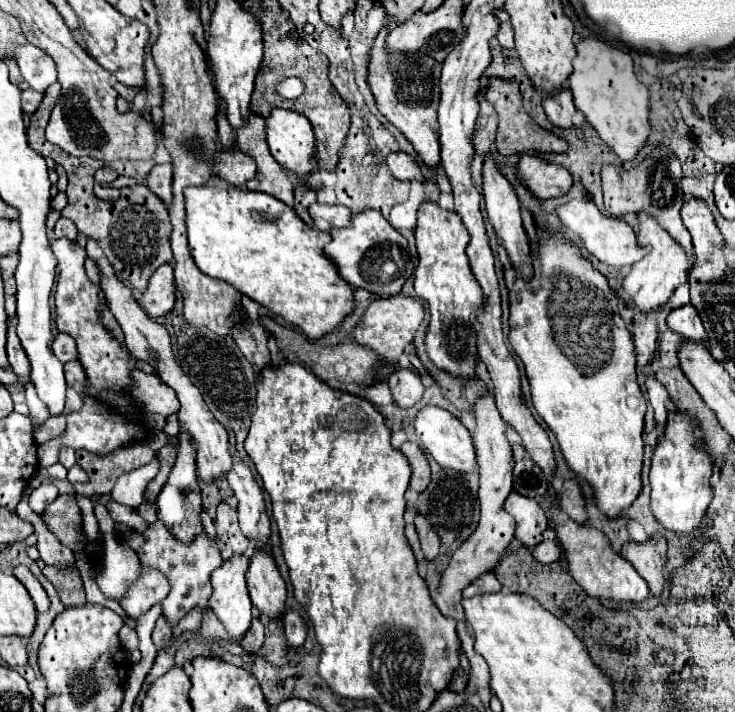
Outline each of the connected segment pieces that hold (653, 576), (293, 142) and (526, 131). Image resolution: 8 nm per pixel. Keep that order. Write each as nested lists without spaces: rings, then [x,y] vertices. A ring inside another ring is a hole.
[[[654,533],[646,543],[628,541],[622,545],[620,555],[632,563],[640,577],[648,583],[652,595],[660,595],[664,587],[664,563],[666,563],[666,539]]]
[[[272,109],[266,119],[266,133],[272,157],[286,171],[308,177],[308,173],[318,169],[316,161],[312,161],[316,155],[316,135],[304,115],[286,109]]]
[[[490,79],[490,87],[486,89],[486,99],[496,107],[498,111],[498,133],[496,133],[496,145],[498,151],[502,155],[514,155],[514,153],[522,153],[522,151],[534,151],[534,153],[564,153],[568,149],[568,141],[542,129],[524,109],[522,105],[522,95],[518,89],[516,81],[508,81],[508,79]]]

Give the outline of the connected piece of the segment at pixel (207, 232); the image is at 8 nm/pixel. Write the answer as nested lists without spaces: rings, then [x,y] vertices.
[[[188,187],[184,189],[184,197],[190,251],[194,253],[198,269],[206,275],[234,285],[252,301],[284,317],[288,323],[298,325],[310,339],[322,339],[326,333],[332,333],[336,325],[354,311],[354,289],[338,275],[336,265],[324,255],[324,245],[332,241],[332,235],[306,225],[292,207],[272,195],[244,191],[238,187]]]

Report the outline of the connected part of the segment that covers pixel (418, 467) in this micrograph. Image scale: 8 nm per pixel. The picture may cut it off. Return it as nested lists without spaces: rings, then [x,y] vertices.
[[[406,441],[400,451],[408,457],[410,465],[412,465],[412,479],[410,479],[410,487],[414,491],[424,491],[432,479],[432,471],[430,471],[430,465],[428,465],[428,459],[424,455],[424,451],[416,445],[416,443],[410,443]]]

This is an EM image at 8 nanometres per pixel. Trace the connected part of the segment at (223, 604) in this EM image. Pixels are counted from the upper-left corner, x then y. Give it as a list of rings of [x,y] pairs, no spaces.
[[[234,555],[212,573],[214,591],[210,597],[210,607],[234,641],[246,633],[252,621],[252,601],[246,589],[248,565],[250,559],[246,555]]]

